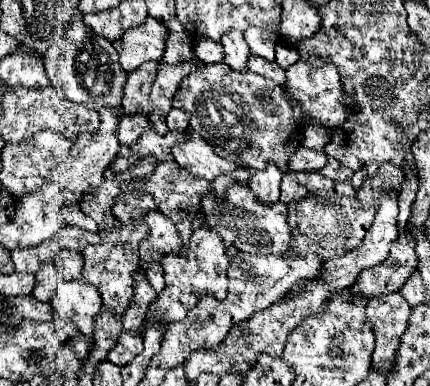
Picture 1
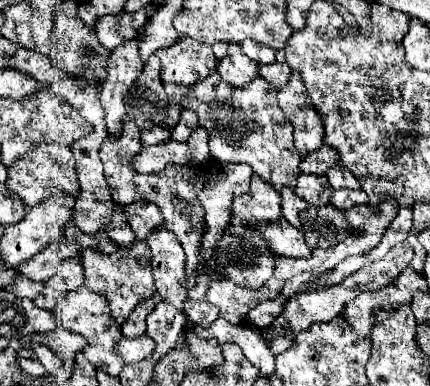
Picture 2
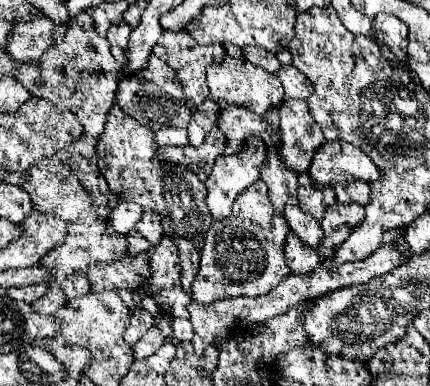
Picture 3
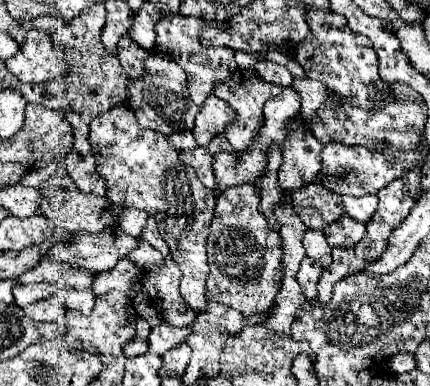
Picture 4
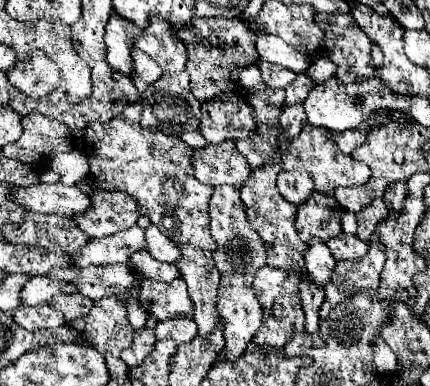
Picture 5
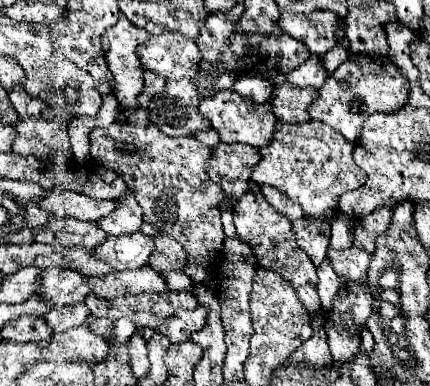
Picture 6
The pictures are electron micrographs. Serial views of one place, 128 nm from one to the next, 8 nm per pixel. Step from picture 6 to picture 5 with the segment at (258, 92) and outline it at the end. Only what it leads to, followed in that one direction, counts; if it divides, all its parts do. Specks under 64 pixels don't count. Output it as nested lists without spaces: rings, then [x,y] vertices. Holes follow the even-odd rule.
[[[256,63],[244,68],[244,72],[240,76],[240,82],[242,82],[244,88],[250,88],[250,90],[264,90],[266,88],[266,84],[260,78],[260,70]]]

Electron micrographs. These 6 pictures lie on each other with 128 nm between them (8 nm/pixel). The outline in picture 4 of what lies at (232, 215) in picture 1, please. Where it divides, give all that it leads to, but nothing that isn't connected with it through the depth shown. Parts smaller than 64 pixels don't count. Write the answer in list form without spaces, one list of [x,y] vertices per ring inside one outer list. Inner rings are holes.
[[[310,258],[302,260],[300,270],[296,274],[296,280],[302,286],[302,290],[304,290],[304,294],[306,294],[308,300],[316,300],[316,284],[320,280],[320,274],[322,274],[320,262],[310,260]]]

